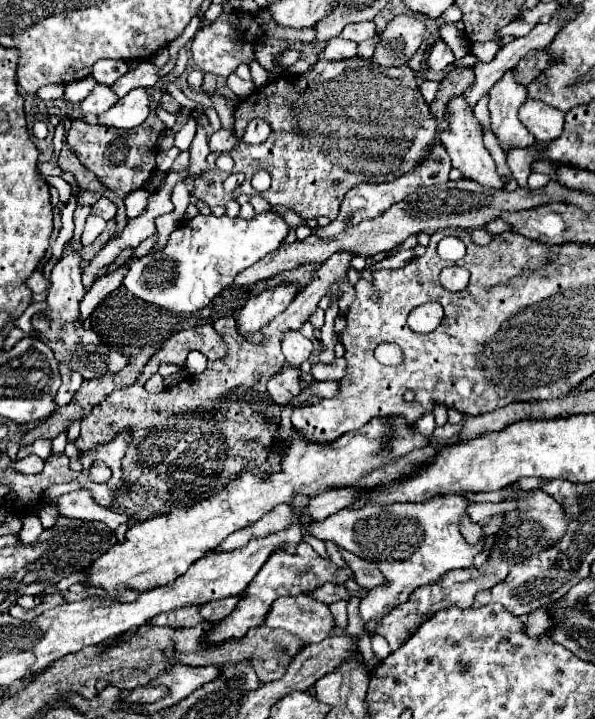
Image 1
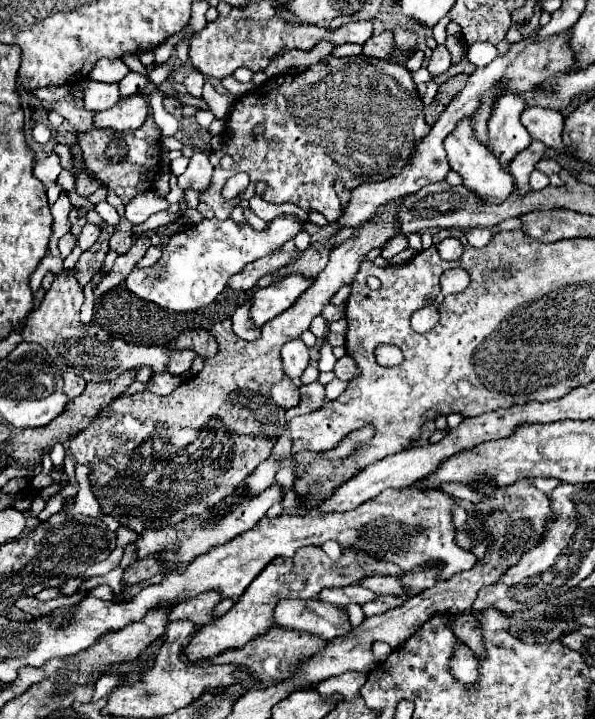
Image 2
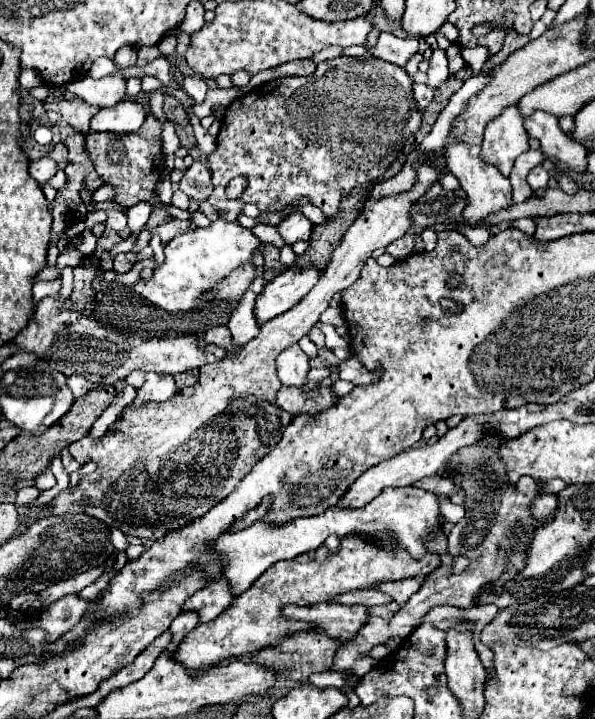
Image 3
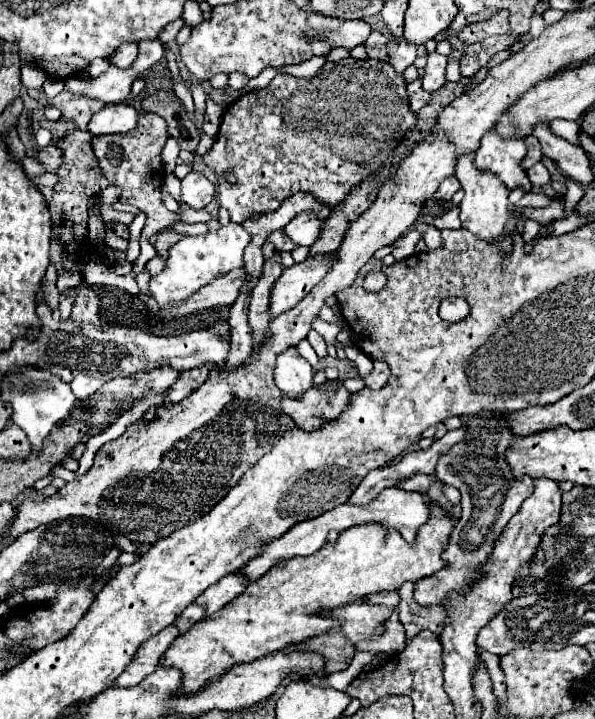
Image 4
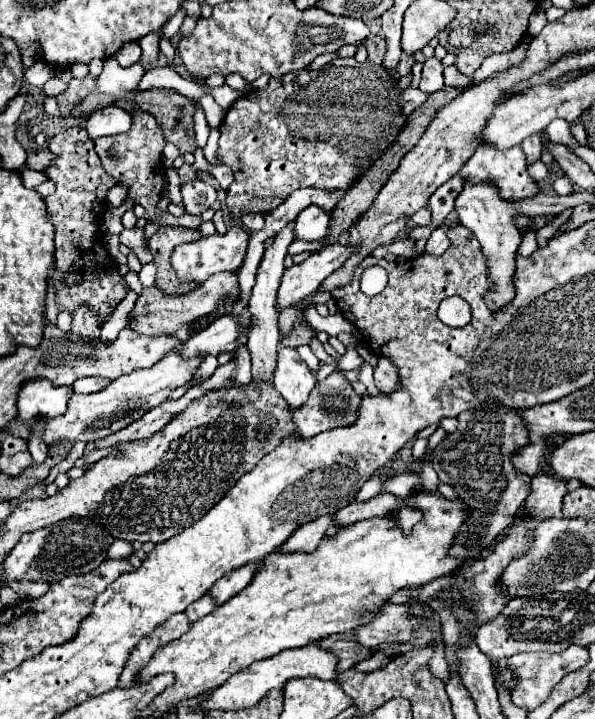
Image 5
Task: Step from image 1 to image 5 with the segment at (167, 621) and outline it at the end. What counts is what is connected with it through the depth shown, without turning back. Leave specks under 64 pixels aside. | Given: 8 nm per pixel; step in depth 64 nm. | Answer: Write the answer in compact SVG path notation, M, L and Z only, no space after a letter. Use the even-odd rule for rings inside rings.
M258 562L252 564L244 564L244 568L236 568L228 574L224 574L212 588L210 594L216 600L216 604L224 604L226 600L230 600L232 596L236 596L240 590L246 588L246 584L252 580L254 570L256 570Z

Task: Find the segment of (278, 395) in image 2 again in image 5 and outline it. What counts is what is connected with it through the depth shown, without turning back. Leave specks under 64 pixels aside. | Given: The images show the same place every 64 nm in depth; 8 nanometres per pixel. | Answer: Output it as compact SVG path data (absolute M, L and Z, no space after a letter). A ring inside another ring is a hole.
M334 370L334 372L330 374L330 378L328 378L328 388L322 388L322 386L326 386L326 382L324 382L324 384L318 384L318 386L312 390L306 406L302 406L302 408L298 408L298 410L292 410L294 424L298 426L298 430L300 430L300 434L302 434L304 438L312 438L312 436L316 436L316 434L320 434L320 432L332 430L332 428L336 428L336 426L340 428L340 426L352 424L352 420L356 420L356 412L358 412L358 408L360 408L360 398L362 398L362 396L354 392L352 384L346 380L346 376L344 376L340 370Z

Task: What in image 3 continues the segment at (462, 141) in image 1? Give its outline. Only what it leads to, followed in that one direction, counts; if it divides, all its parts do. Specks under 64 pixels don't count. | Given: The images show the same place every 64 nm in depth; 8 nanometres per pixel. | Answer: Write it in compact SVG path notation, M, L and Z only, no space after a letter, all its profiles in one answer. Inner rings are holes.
M456 142L448 146L446 150L448 170L460 180L460 186L466 190L468 208L464 208L464 224L466 226L482 226L476 224L476 220L484 220L484 216L490 216L492 212L498 212L498 208L508 208L512 204L512 186L510 179L504 177L494 166L484 164L480 160L480 146L468 146L464 142Z

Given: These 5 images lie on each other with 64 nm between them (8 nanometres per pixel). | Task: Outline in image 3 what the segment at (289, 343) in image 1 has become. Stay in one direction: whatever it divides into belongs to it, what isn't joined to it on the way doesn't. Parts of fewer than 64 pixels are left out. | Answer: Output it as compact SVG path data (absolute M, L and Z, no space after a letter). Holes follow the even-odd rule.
M298 344L278 354L278 380L282 386L288 386L288 388L304 386L308 370L310 370L310 360L298 348Z

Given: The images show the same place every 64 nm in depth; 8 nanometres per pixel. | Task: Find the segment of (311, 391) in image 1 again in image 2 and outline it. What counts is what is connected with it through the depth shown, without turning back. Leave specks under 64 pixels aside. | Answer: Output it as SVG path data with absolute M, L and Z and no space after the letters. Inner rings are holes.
M334 378L325 385L325 398L329 401L337 399L347 388L347 382Z

